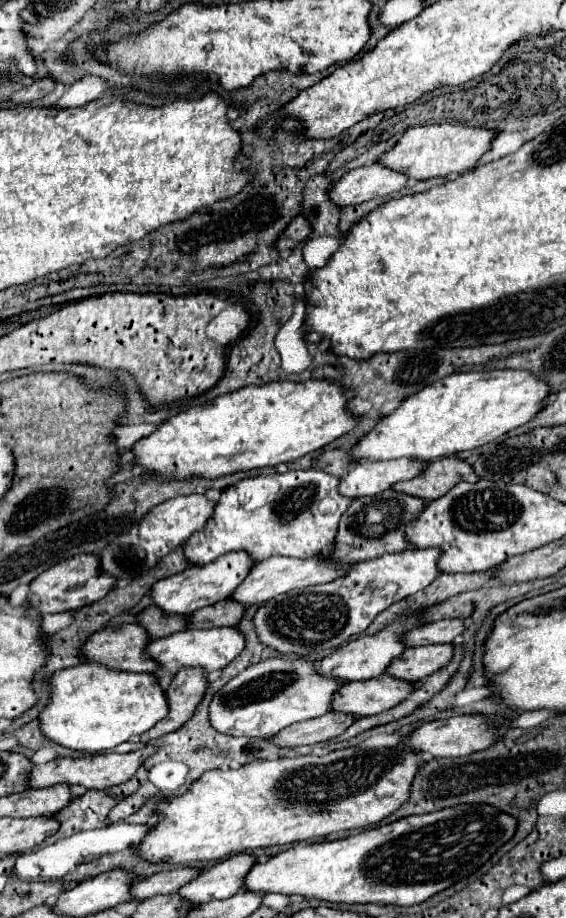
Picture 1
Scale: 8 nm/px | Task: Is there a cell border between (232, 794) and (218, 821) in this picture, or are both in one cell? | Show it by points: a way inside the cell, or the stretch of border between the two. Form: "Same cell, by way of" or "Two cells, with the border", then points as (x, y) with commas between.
Same cell, by way of (220, 808)

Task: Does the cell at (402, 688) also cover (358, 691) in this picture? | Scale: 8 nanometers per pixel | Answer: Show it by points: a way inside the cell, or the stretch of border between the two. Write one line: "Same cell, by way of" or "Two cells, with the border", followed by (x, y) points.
Same cell, by way of (403, 692)

